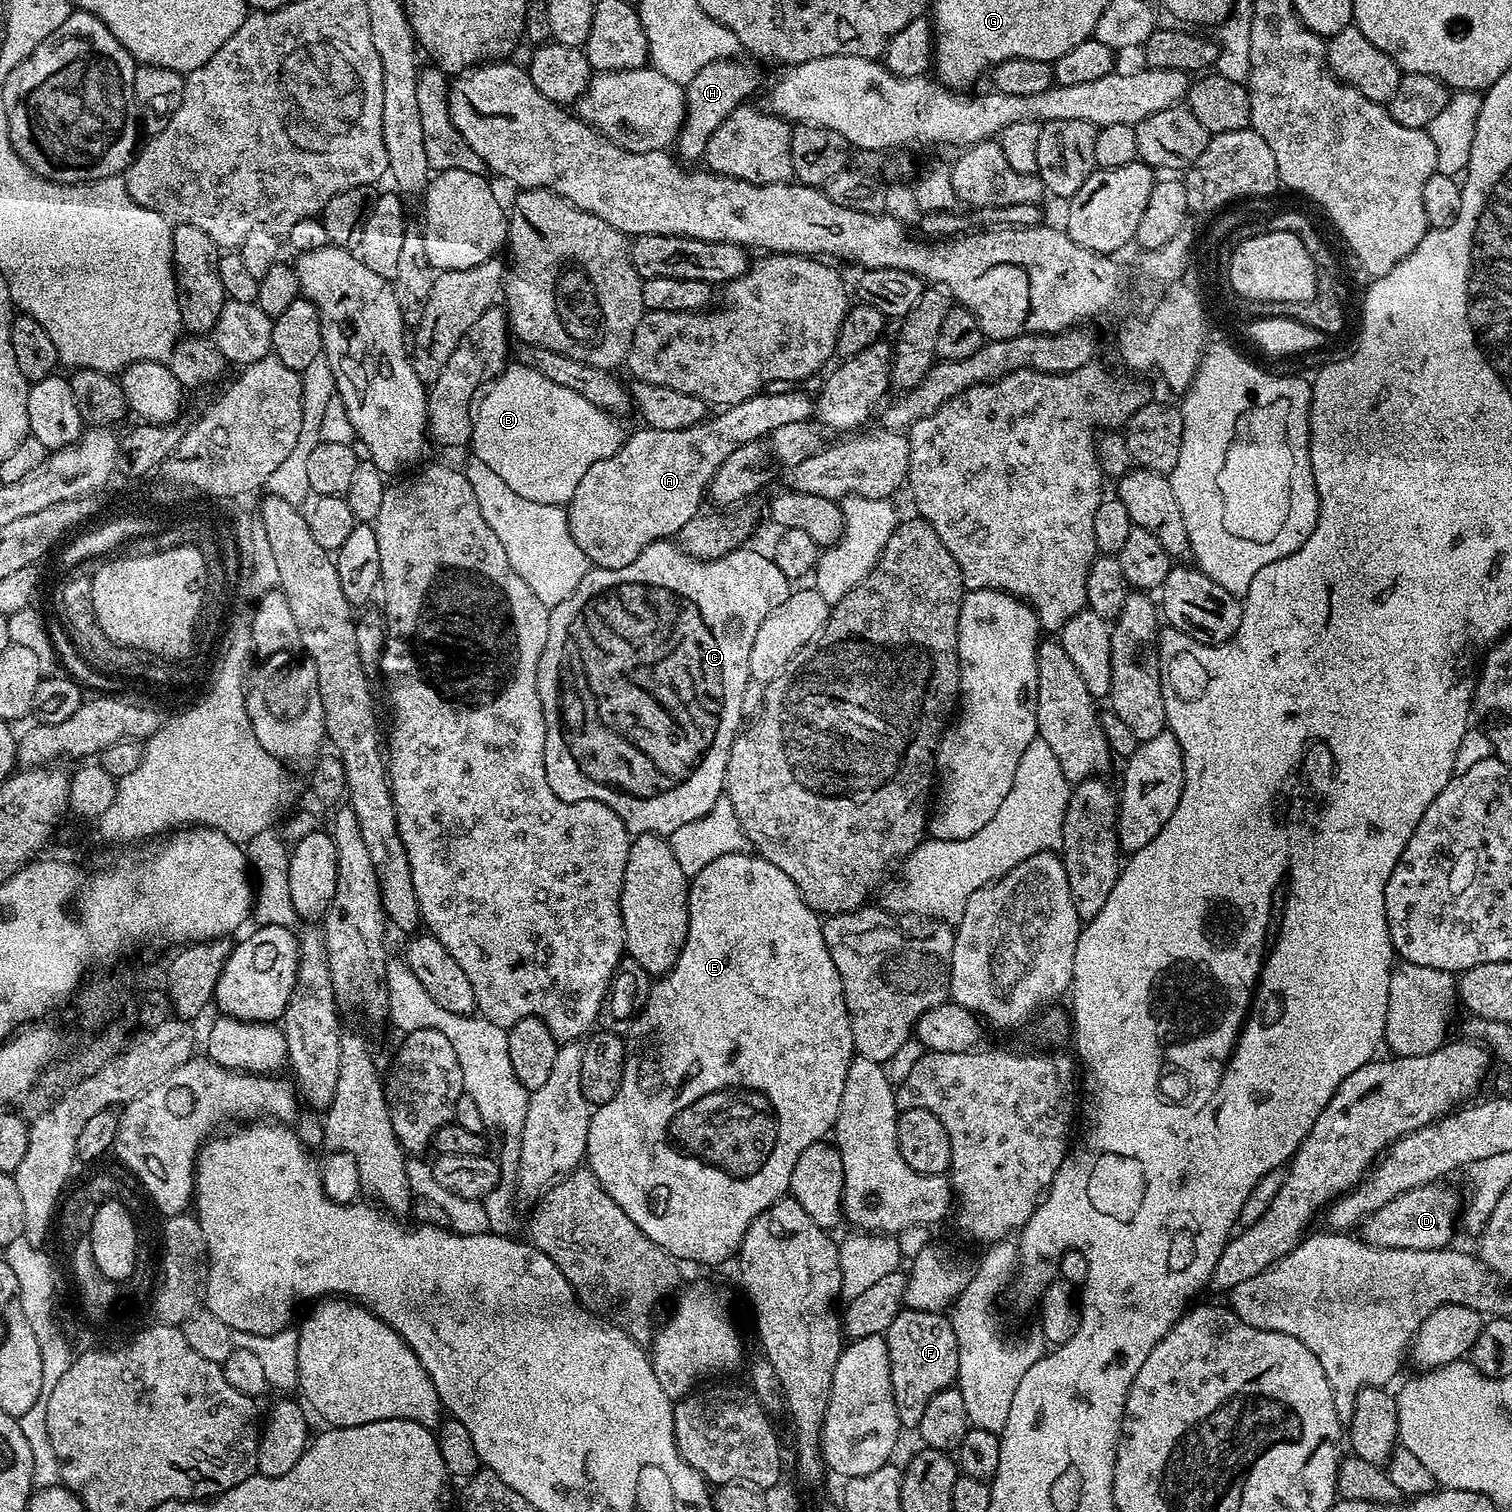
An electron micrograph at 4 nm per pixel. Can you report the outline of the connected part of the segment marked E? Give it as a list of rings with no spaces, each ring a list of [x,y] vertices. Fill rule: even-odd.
[[[747,851],[714,858],[710,866],[702,866],[700,873],[691,877],[688,933],[682,954],[676,965],[649,987],[644,1007],[636,1013],[628,1030],[622,1086],[618,1086],[618,1094],[614,1094],[610,1102],[599,1105],[589,1118],[586,1166],[596,1175],[606,1194],[626,1210],[630,1222],[678,1262],[720,1264],[731,1256],[733,1259],[739,1253],[740,1243],[754,1218],[789,1195],[791,1174],[802,1150],[816,1140],[825,1139],[836,1126],[842,1086],[846,1086],[846,1070],[854,1049],[842,978],[838,978],[834,958],[830,958],[830,950],[826,950],[821,917],[804,901],[798,886],[794,886],[774,862]]]

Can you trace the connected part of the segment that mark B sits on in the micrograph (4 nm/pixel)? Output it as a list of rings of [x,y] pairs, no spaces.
[[[512,362],[483,389],[475,405],[470,452],[482,458],[482,462],[486,462],[486,466],[490,466],[490,470],[494,470],[494,474],[498,474],[498,478],[502,478],[502,482],[521,498],[566,506],[574,498],[582,474],[586,474],[594,462],[613,456],[624,443],[626,432],[616,424],[619,424],[617,417],[609,416],[594,406],[594,402],[586,402],[582,394],[558,386],[558,382],[552,382],[546,374],[538,374],[538,370],[530,366]]]

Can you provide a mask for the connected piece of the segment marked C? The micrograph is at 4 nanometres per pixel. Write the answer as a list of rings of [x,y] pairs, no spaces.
[[[671,539],[656,540],[650,546],[646,546],[646,550],[642,550],[642,554],[638,554],[638,558],[634,558],[634,562],[630,562],[630,566],[622,566],[618,570],[589,567],[588,572],[582,578],[582,582],[578,582],[574,594],[570,594],[570,598],[566,598],[561,604],[555,605],[549,611],[548,637],[546,638],[546,646],[542,650],[542,658],[538,662],[538,694],[546,718],[546,750],[544,751],[546,782],[550,782],[550,790],[554,790],[554,794],[558,794],[558,798],[562,798],[566,802],[582,802],[583,800],[602,802],[606,806],[610,806],[610,810],[614,810],[614,814],[618,814],[618,818],[622,818],[622,822],[628,827],[629,833],[652,832],[655,836],[665,838],[671,837],[672,832],[678,830],[678,826],[686,826],[686,822],[694,822],[698,818],[702,818],[719,802],[726,788],[728,759],[732,753],[732,743],[735,742],[738,733],[741,731],[742,723],[740,724],[740,720],[745,719],[744,695],[750,683],[748,674],[750,646],[754,646],[754,638],[758,635],[758,626],[762,626],[762,622],[766,622],[768,615],[774,610],[778,610],[778,606],[782,606],[782,602],[786,602],[790,591],[790,582],[786,578],[786,574],[782,574],[782,570],[778,570],[778,566],[772,561],[771,555],[764,553],[763,556],[762,553],[755,552],[754,549],[748,547],[738,547],[716,560],[695,560],[689,552],[685,552],[680,547],[679,543],[673,542]]]

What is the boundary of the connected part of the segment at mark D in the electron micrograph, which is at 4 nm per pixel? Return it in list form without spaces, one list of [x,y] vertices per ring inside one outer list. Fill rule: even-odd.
[[[1440,1182],[1427,1184],[1421,1188],[1410,1190],[1406,1194],[1398,1194],[1382,1210],[1378,1210],[1373,1216],[1368,1217],[1362,1225],[1363,1239],[1375,1248],[1405,1248],[1406,1250],[1438,1250],[1449,1247],[1453,1243],[1452,1231],[1458,1228],[1458,1204],[1456,1208],[1456,1196]]]

